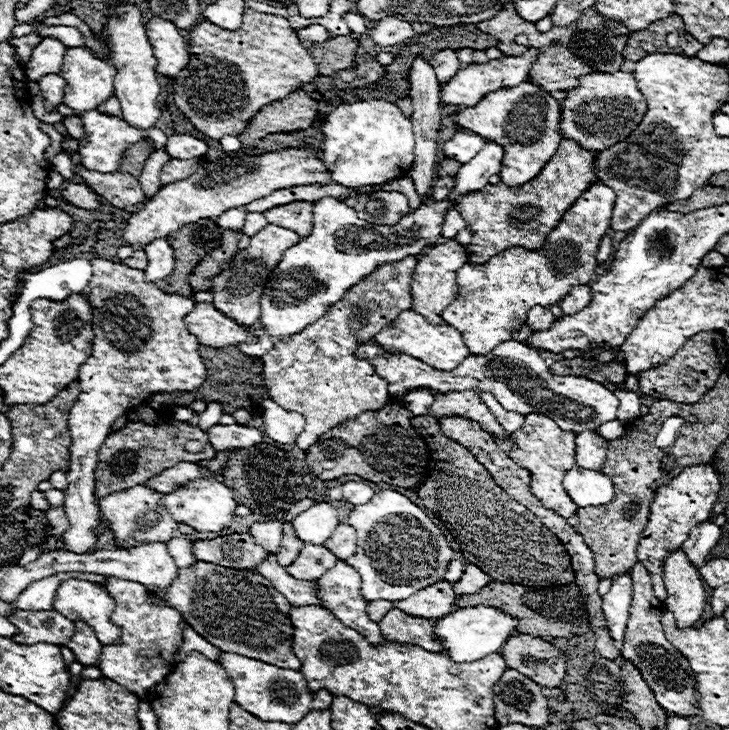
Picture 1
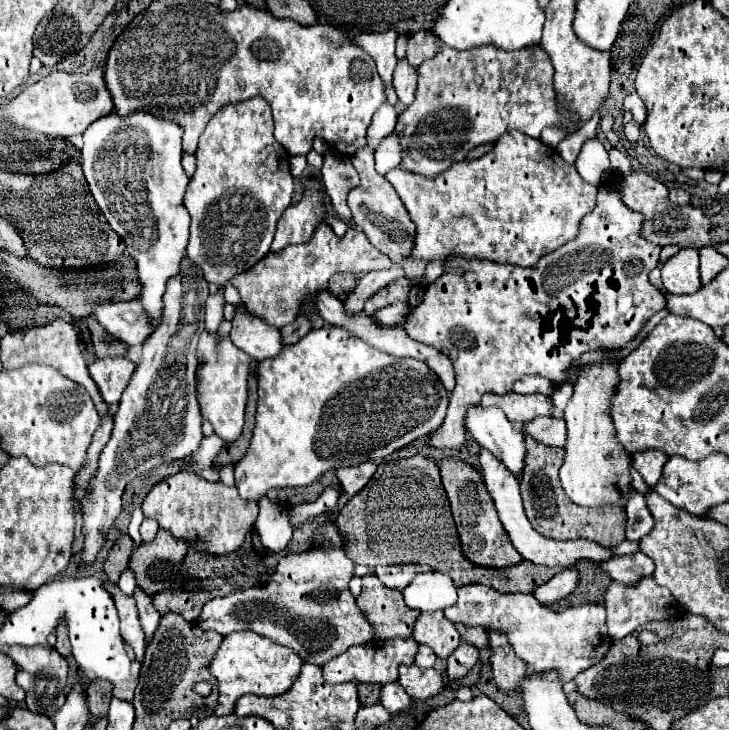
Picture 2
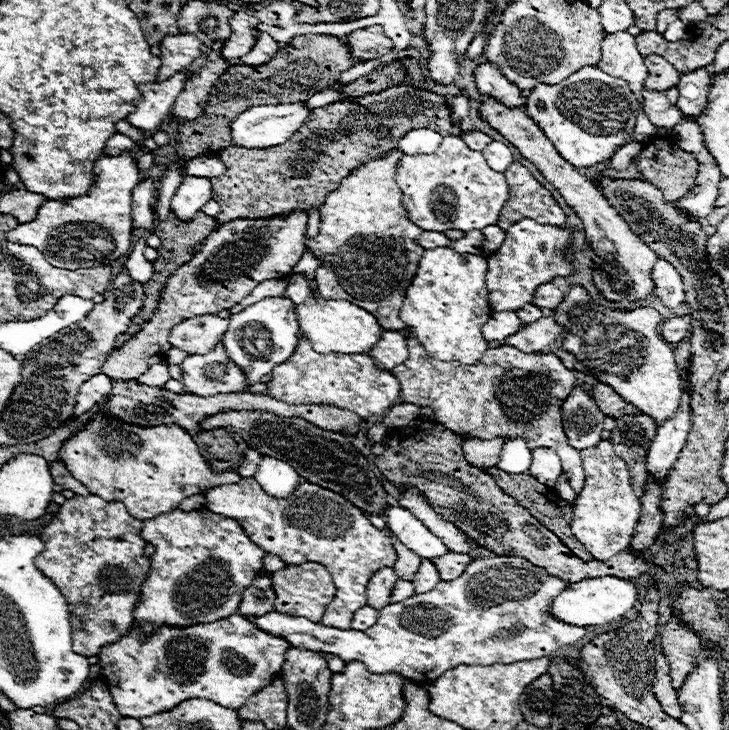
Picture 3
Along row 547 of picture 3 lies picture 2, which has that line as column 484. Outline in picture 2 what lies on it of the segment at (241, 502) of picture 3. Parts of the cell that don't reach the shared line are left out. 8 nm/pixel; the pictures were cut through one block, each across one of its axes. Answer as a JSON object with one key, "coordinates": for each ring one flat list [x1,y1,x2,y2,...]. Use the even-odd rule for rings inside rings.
{"coordinates":[[600,186,596,208,582,218,578,236,542,256,536,266,522,268,460,256,444,260,446,272,426,286,422,304,404,326,410,338,446,354,456,370,456,388,450,396,444,424,430,440,432,446,452,448,466,440,466,428,462,422,464,412,468,406,480,402,482,394,506,394,522,376,544,376,552,384,574,384,580,366,570,366,572,360,602,346,626,348,640,334,644,324,664,308,664,292,648,282,648,274,660,262,660,246,640,236,640,222,642,216,628,210,616,192]]}

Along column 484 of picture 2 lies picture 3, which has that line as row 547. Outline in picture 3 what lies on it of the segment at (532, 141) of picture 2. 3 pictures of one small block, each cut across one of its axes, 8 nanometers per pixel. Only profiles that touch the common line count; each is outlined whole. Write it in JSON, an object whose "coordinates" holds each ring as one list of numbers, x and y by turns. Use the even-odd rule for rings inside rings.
{"coordinates":[[206,506,190,512,176,508,152,520,144,520,142,538,146,538,146,542,156,548,150,558,150,574,146,576,138,606,134,608,134,622,140,624,140,632,144,638,150,638,154,628,158,626,192,626,232,616,240,606,242,592,254,582,254,578,262,570,264,552,260,550,260,546,256,546,246,536,246,532,236,520,218,516]]}

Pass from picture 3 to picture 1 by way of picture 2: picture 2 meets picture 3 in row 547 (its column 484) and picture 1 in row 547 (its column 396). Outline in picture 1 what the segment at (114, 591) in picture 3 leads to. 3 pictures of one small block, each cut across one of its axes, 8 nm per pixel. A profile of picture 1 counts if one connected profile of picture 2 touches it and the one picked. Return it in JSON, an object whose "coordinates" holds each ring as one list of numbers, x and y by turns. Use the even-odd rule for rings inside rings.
{"coordinates":[[136,486,130,490,108,494,106,498,98,500,100,516,108,524,108,528,112,530,114,544,124,546,124,550,130,550,134,546,148,544,148,542,170,542,178,534,174,518,170,518,168,510,158,504,160,496,162,494,152,492,146,486]]}

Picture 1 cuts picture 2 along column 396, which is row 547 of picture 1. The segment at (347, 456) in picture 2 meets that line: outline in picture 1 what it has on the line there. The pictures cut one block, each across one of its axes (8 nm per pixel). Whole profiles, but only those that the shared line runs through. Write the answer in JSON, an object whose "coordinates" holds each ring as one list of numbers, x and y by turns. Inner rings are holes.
{"coordinates":[[376,490,368,504,354,506,348,524,356,530,358,550,346,562,358,570,362,578,360,594,368,602,398,602,412,596,416,590,444,580,446,566,454,558,444,534,424,514,424,510,394,490]]}

